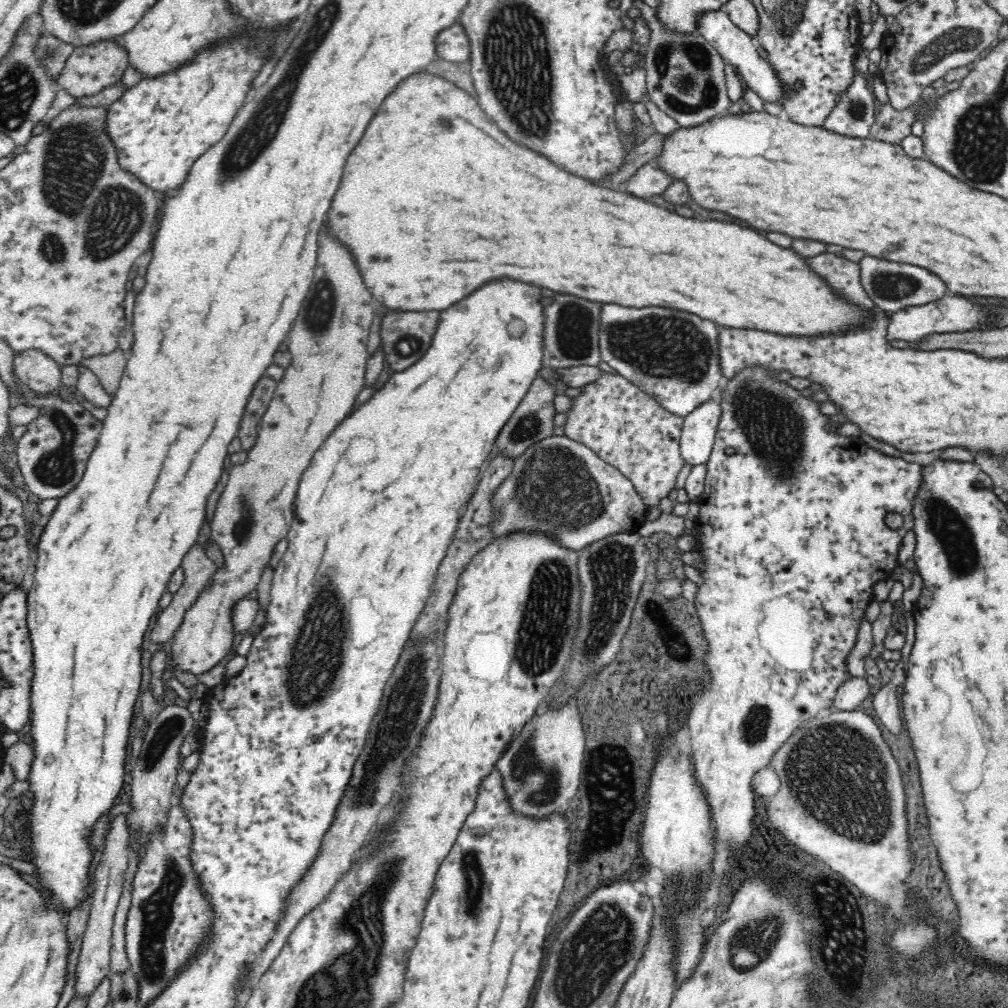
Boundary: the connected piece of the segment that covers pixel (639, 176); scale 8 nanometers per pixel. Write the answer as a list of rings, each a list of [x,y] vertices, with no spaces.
[[[648,162],[625,182],[625,192],[648,200],[662,194],[671,183],[670,175]]]

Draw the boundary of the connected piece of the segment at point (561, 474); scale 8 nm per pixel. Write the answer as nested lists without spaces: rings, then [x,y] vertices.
[[[566,435],[542,438],[516,456],[512,472],[494,490],[490,503],[490,543],[512,533],[542,533],[572,551],[614,532],[639,532],[648,509],[629,478]]]

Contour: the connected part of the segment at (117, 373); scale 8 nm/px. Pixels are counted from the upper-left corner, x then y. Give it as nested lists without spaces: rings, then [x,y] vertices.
[[[118,348],[109,354],[100,353],[96,357],[84,358],[79,365],[92,371],[108,394],[114,396],[128,362],[128,352]]]

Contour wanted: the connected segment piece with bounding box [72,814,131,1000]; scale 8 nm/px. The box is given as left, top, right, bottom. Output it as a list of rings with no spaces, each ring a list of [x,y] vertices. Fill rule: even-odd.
[[[120,814],[111,824],[110,834],[106,838],[106,848],[96,868],[93,872],[95,880],[94,890],[91,894],[91,905],[88,920],[81,948],[76,964],[76,974],[74,975],[75,985],[74,999],[88,1000],[92,996],[96,987],[100,986],[103,978],[108,977],[110,969],[110,947],[112,938],[112,926],[114,924],[114,913],[117,911],[122,884],[124,884],[124,872],[128,866],[128,846],[129,828],[126,825],[125,814]]]

